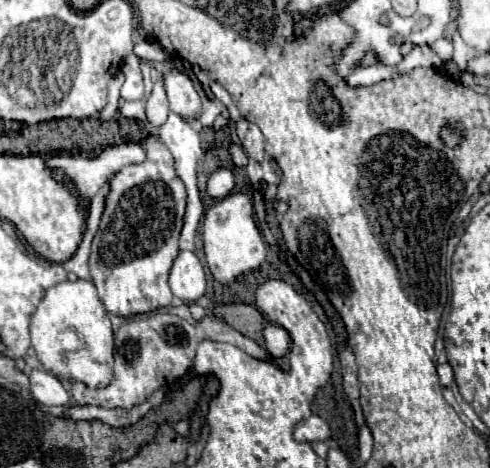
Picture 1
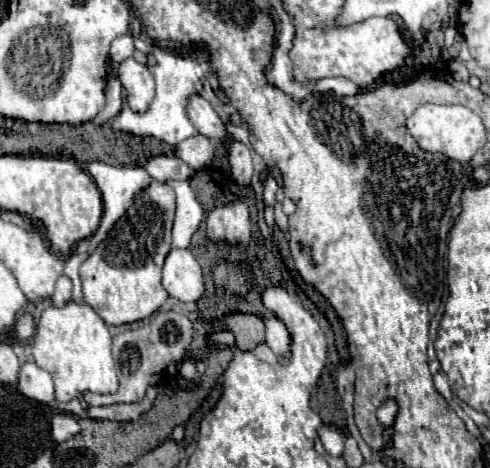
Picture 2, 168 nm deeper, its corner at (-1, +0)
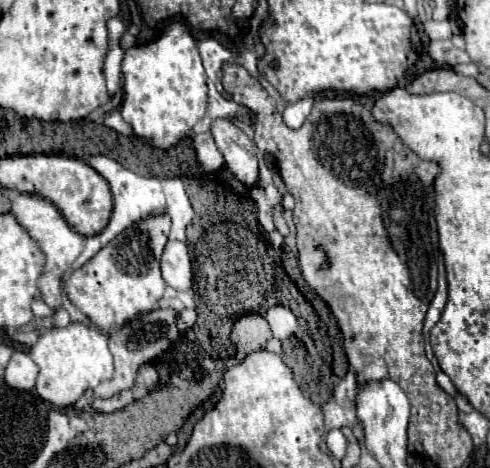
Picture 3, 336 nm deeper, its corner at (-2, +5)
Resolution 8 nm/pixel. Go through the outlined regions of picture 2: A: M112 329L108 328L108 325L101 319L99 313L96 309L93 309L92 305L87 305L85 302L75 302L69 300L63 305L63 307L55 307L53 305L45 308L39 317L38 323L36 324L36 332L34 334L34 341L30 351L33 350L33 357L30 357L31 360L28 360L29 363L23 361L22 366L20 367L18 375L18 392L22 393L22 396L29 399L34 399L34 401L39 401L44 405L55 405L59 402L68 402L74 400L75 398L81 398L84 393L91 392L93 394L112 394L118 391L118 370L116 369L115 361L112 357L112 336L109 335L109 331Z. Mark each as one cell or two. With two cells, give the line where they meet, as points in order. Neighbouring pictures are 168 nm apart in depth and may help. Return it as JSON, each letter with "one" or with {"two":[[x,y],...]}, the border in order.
{"A":{"two":[[30,360],[43,368],[52,377],[56,402]]}}

